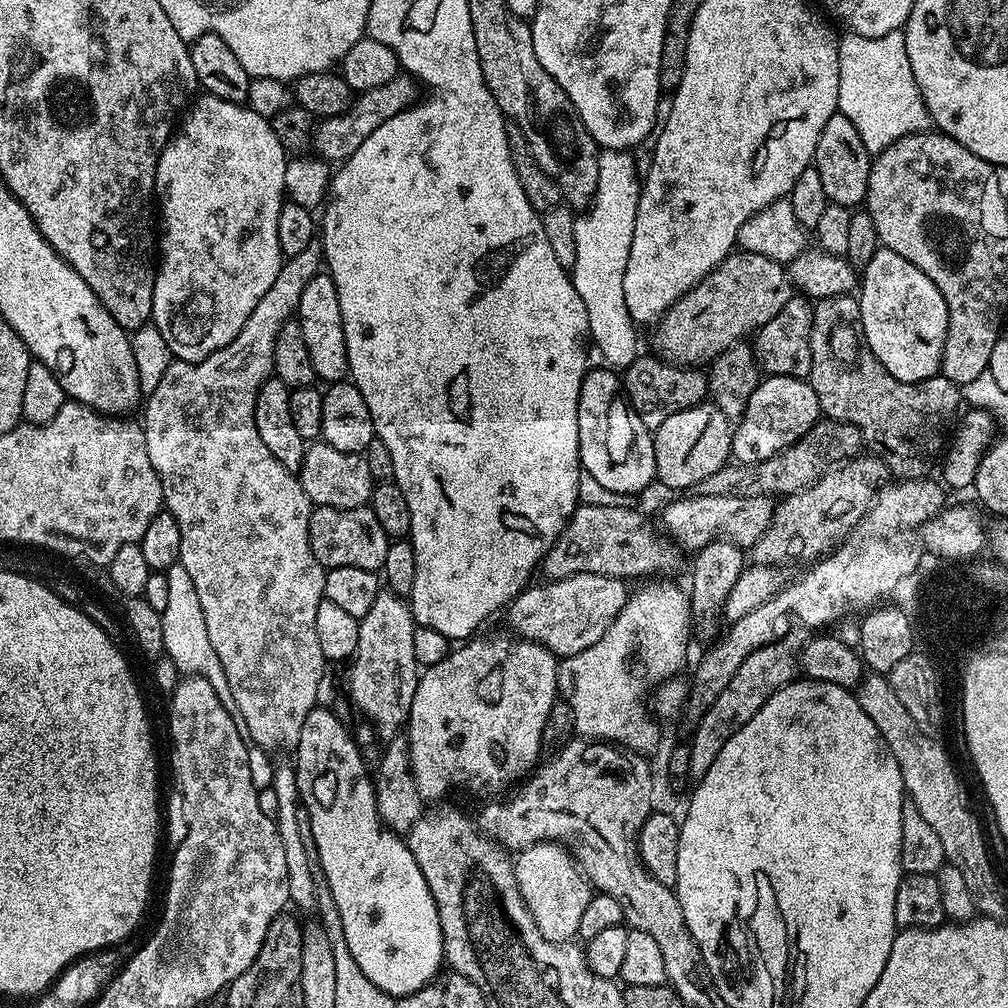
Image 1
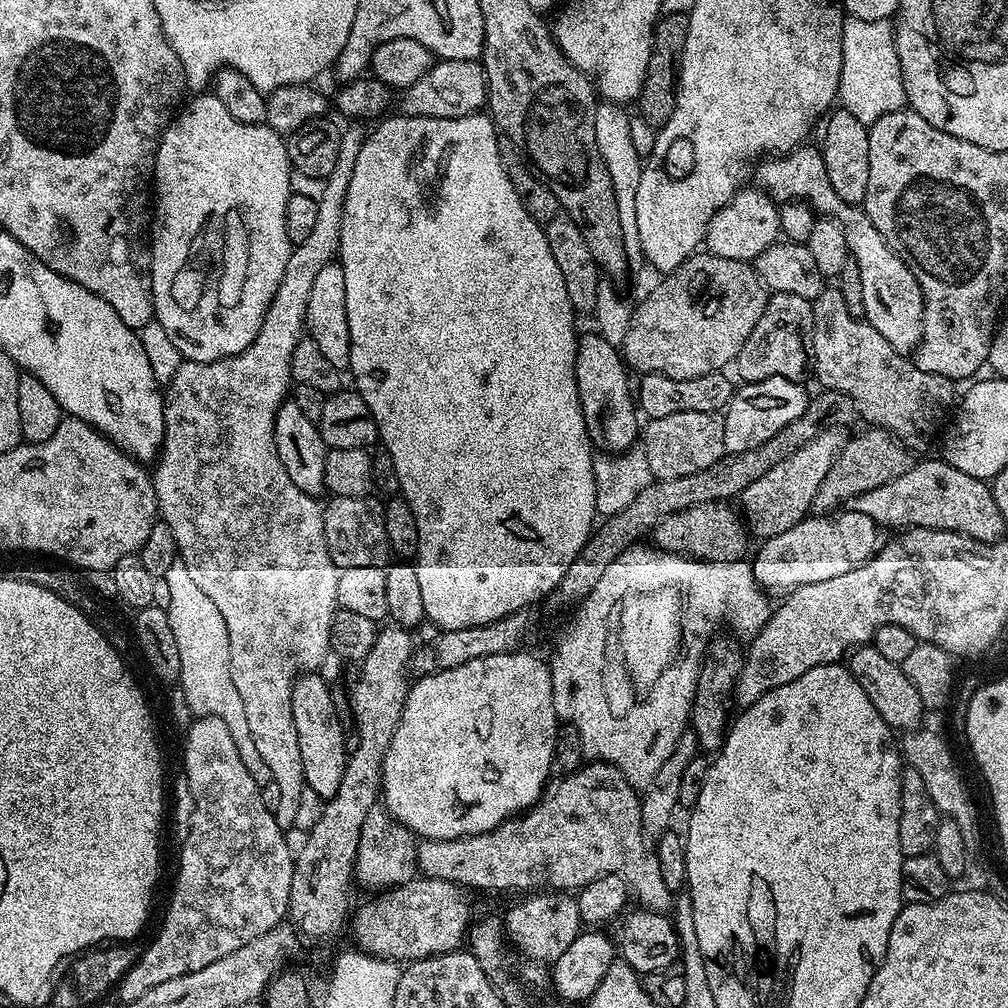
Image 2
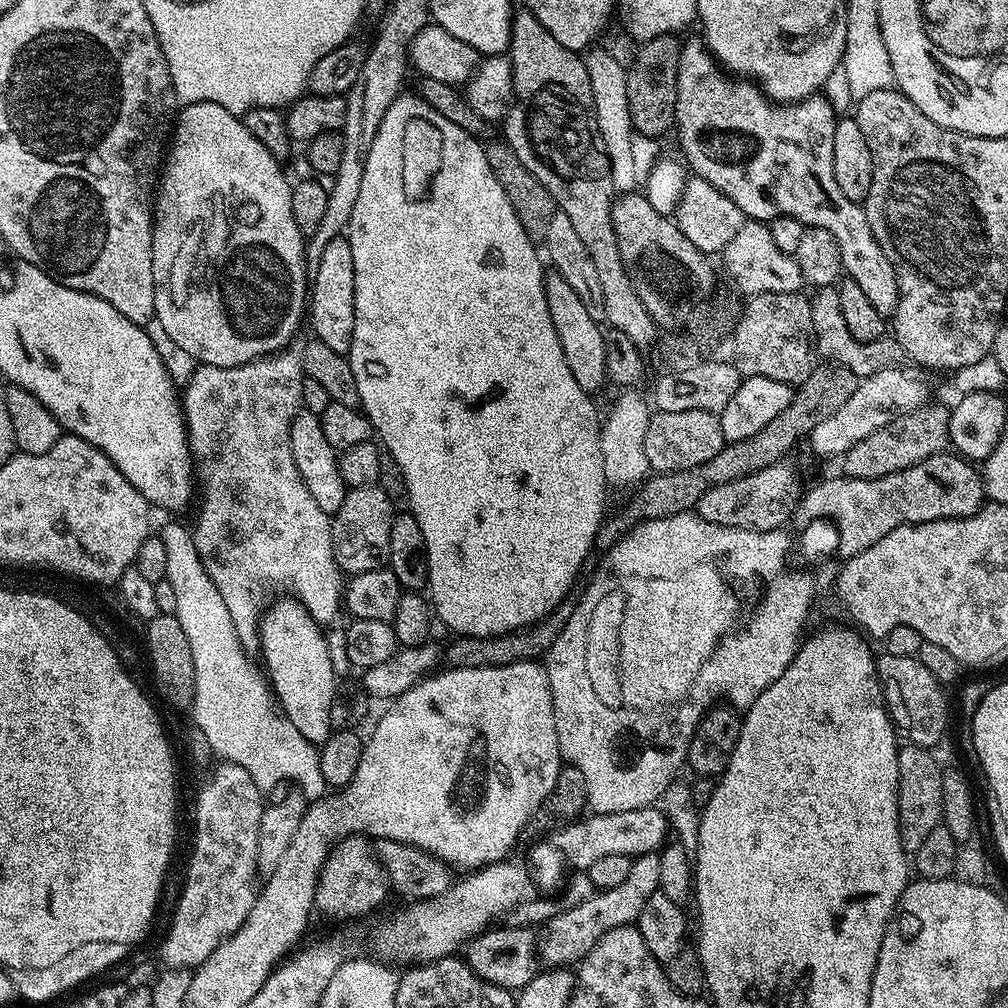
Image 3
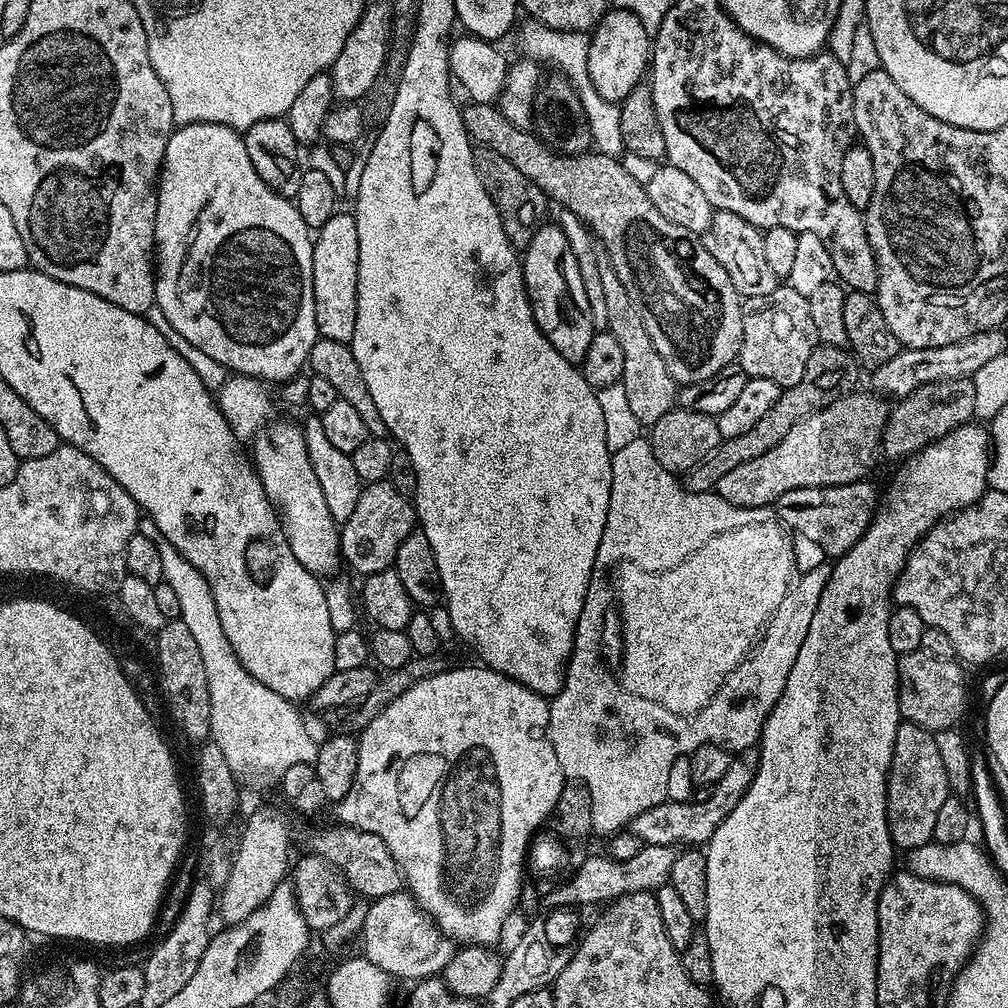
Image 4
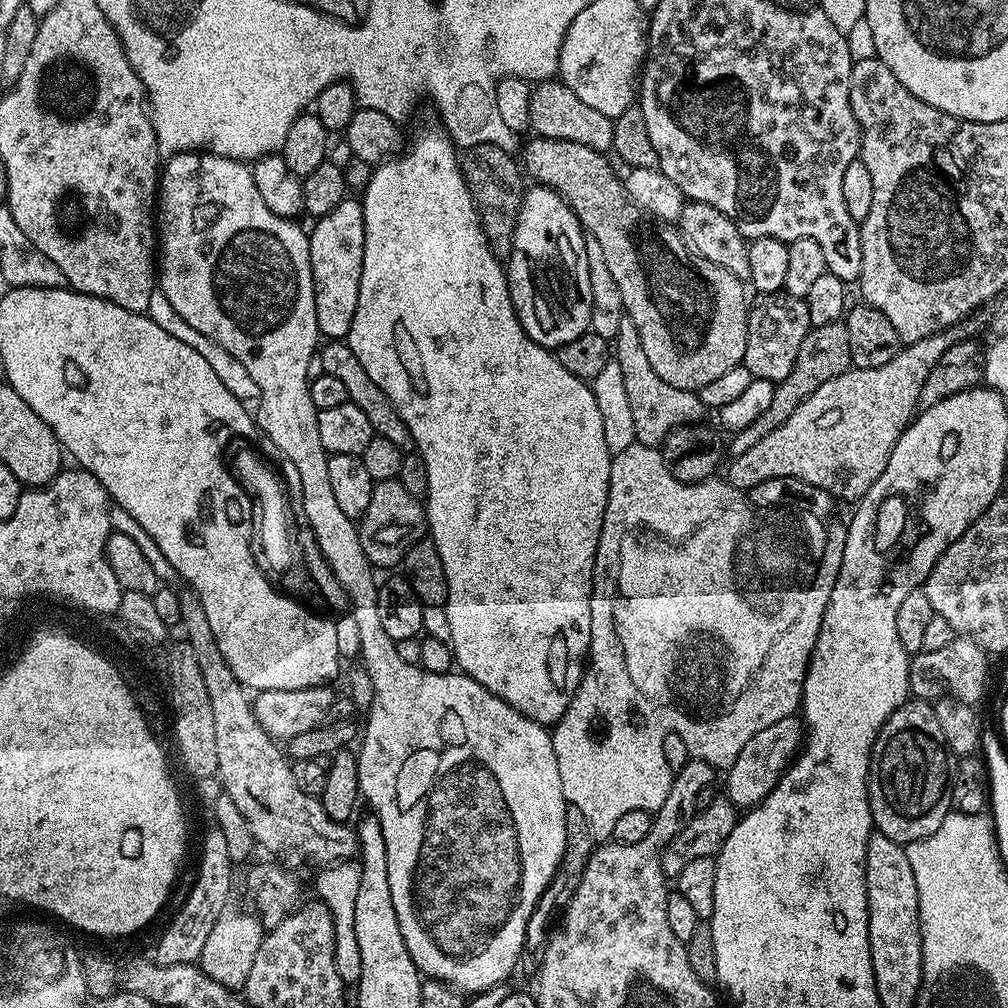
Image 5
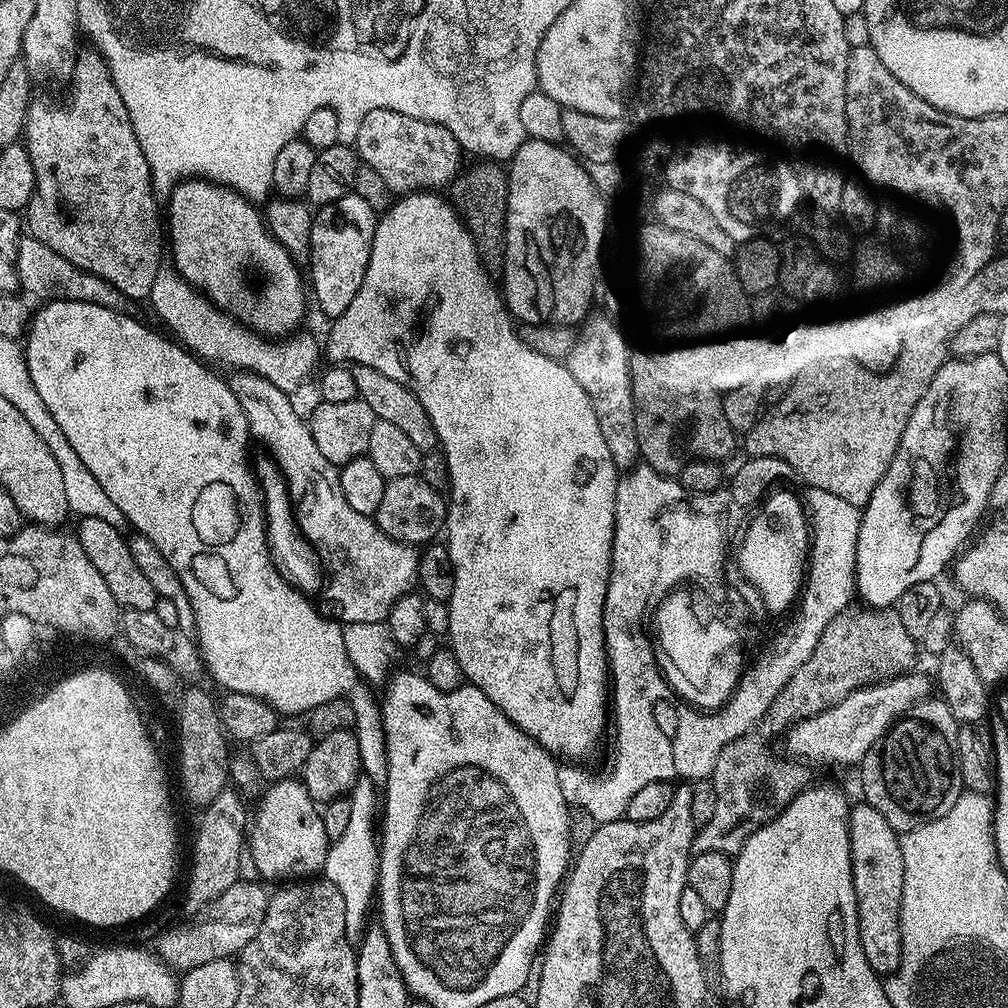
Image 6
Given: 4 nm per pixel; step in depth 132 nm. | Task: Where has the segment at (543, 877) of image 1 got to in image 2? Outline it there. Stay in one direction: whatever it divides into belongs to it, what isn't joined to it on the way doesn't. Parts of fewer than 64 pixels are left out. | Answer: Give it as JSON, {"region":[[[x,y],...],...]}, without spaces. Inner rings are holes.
{"region":[[[548,890],[543,894],[525,896],[528,897],[521,904],[514,905],[505,916],[502,916],[506,935],[509,941],[529,960],[537,962],[557,960],[570,947],[570,942],[578,938],[582,930],[576,901],[564,890]]]}

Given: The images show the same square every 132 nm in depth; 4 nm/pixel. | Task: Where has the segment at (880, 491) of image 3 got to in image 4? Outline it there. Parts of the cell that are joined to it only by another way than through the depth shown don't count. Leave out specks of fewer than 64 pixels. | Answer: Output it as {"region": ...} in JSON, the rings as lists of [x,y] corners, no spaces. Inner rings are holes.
{"region":[[[871,479],[858,482],[826,486],[825,488],[795,488],[786,490],[774,505],[776,517],[784,523],[789,533],[797,537],[805,536],[812,544],[817,544],[828,558],[839,558],[846,555],[850,546],[862,538],[868,529],[868,523],[878,508],[878,492],[872,489]]]}

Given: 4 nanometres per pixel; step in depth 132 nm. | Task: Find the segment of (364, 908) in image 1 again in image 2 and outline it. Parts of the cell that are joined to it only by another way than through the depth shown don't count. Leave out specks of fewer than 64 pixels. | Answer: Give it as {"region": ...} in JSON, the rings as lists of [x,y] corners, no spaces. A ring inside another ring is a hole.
{"region":[[[302,674],[292,688],[294,730],[298,730],[298,750],[302,750],[302,770],[306,788],[319,798],[335,794],[342,782],[344,768],[348,764],[345,725],[338,722],[338,710],[334,710],[332,688],[320,674]]]}

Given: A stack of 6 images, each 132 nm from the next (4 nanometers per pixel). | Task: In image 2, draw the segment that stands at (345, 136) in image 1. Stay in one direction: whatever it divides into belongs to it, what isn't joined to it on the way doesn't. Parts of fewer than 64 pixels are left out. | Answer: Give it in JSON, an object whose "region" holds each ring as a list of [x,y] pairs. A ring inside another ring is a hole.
{"region":[[[440,60],[418,82],[403,89],[398,100],[398,112],[402,116],[426,118],[462,118],[475,116],[487,105],[488,83],[484,65],[480,60]]]}

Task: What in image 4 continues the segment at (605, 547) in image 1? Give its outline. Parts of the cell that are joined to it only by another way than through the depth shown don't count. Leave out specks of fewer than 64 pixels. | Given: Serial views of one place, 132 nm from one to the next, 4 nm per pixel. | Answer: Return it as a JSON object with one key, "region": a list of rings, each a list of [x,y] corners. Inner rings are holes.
{"region":[[[853,390],[830,406],[810,414],[798,422],[778,446],[729,470],[717,482],[715,492],[734,506],[767,508],[775,505],[786,490],[825,488],[865,479],[876,464],[876,455],[881,455],[890,408],[887,403],[883,404],[885,401],[879,395],[860,391]]]}

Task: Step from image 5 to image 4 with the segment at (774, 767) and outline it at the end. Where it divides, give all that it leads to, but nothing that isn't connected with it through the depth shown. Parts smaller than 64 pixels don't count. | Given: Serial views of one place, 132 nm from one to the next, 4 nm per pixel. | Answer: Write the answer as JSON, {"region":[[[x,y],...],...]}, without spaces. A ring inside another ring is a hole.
{"region":[[[752,750],[741,751],[733,755],[730,766],[726,766],[726,774],[718,778],[718,782],[712,785],[713,797],[705,803],[672,801],[667,799],[663,804],[654,806],[638,818],[634,818],[630,825],[630,831],[640,839],[641,845],[653,844],[654,846],[704,846],[714,834],[714,830],[734,810],[754,780],[756,773],[757,753]]]}

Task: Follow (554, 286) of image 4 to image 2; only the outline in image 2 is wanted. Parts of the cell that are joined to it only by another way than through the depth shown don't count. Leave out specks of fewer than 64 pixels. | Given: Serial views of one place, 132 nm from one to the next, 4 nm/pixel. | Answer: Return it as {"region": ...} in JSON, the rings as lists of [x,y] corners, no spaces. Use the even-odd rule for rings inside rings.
{"region":[[[589,330],[579,337],[576,345],[576,381],[578,382],[578,398],[582,402],[582,414],[586,418],[586,430],[588,437],[592,439],[593,449],[604,454],[623,454],[633,447],[638,440],[638,424],[636,428],[636,416],[638,408],[634,403],[634,392],[628,388],[628,376],[621,349],[615,344],[606,342],[599,332]]]}

